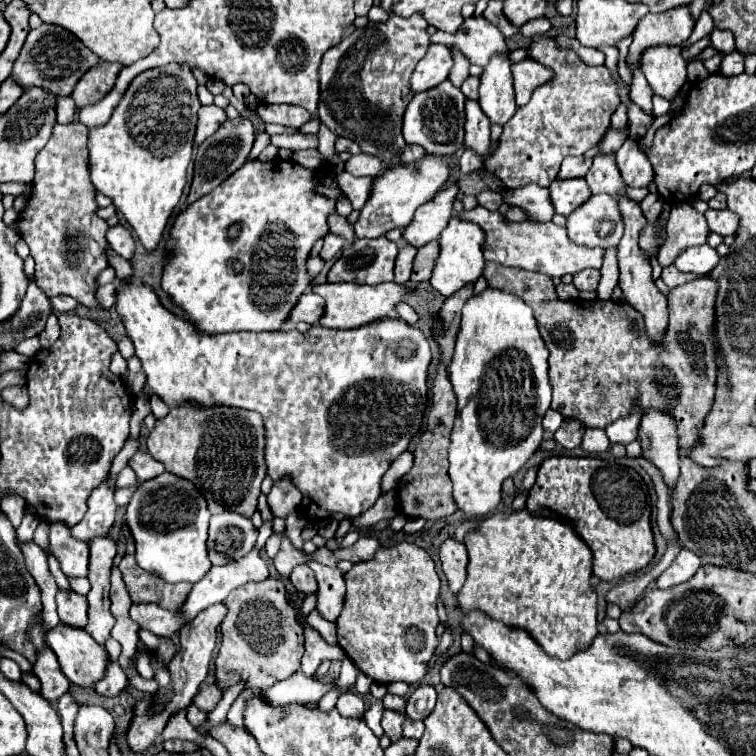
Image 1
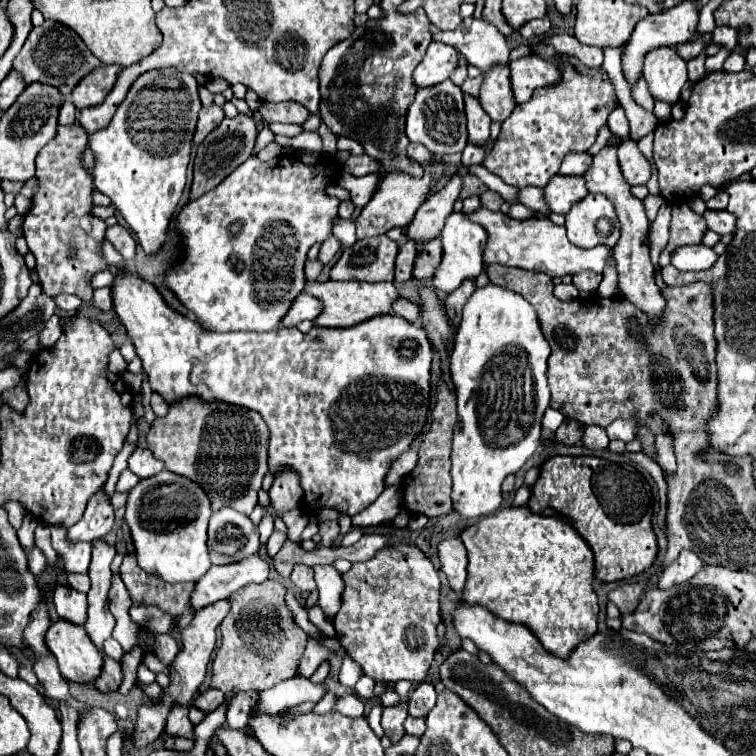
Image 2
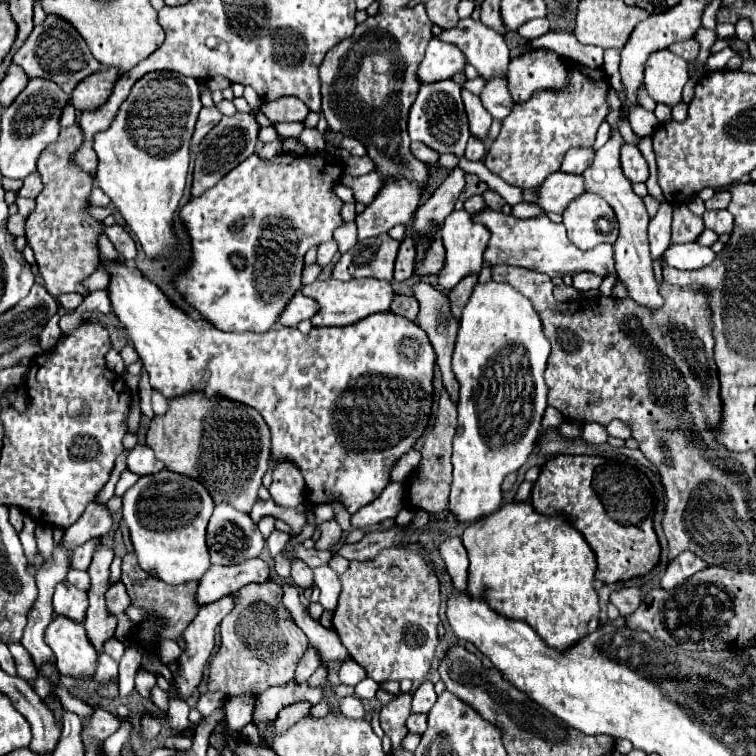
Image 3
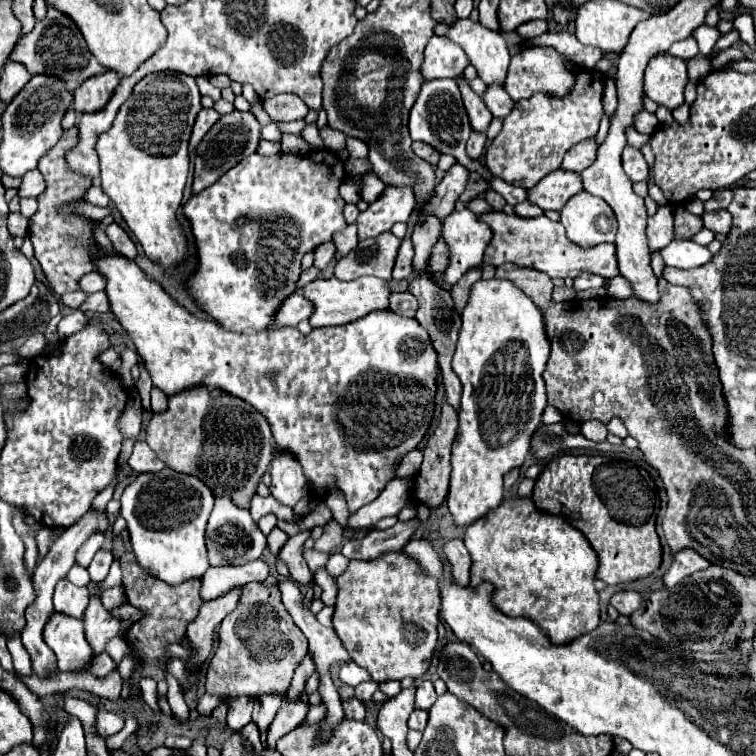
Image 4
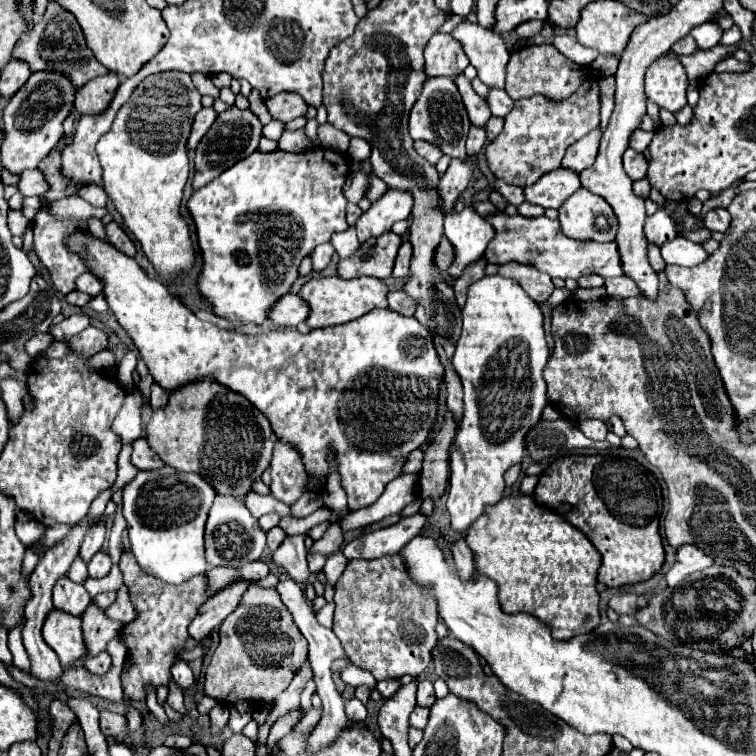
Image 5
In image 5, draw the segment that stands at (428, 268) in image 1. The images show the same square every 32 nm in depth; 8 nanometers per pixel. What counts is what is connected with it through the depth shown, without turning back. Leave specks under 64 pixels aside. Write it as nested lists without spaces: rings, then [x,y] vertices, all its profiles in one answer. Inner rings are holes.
[[[446,238],[440,240],[438,248],[436,248],[436,266],[442,270],[442,272],[448,272],[448,268],[452,266],[452,244],[448,244]]]

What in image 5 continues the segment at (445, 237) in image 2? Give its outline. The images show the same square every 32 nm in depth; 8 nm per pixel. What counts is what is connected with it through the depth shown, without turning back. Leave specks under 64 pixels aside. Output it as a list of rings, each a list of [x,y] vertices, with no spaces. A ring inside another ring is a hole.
[[[466,206],[462,212],[450,212],[444,220],[444,236],[452,242],[456,260],[450,266],[450,276],[458,278],[460,272],[474,260],[478,260],[488,242],[494,238],[494,228],[474,206]]]

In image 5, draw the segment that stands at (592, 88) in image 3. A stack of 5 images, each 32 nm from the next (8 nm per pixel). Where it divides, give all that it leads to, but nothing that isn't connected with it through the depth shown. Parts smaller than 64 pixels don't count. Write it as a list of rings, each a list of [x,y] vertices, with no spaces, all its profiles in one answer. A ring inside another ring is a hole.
[[[590,74],[576,94],[566,100],[552,102],[544,96],[532,96],[518,100],[514,110],[506,116],[504,130],[486,148],[488,168],[498,180],[514,186],[530,186],[544,172],[560,166],[560,160],[570,144],[584,138],[600,124],[600,100],[598,100],[598,76]]]

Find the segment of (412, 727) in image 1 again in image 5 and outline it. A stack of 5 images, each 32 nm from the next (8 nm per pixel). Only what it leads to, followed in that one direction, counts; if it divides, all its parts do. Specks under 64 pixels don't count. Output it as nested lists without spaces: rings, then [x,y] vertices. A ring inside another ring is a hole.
[[[416,706],[414,712],[410,714],[410,726],[422,730],[422,728],[426,726],[426,722],[428,722],[428,716],[430,716],[430,708],[420,708],[420,706]]]

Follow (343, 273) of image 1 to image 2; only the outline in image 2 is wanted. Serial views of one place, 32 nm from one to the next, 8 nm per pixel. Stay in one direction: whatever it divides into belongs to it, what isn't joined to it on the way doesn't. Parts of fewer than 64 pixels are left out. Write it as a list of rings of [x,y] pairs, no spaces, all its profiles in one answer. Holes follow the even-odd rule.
[[[386,234],[376,238],[358,240],[352,248],[346,248],[340,260],[334,264],[332,280],[394,280],[394,260],[398,244]]]

